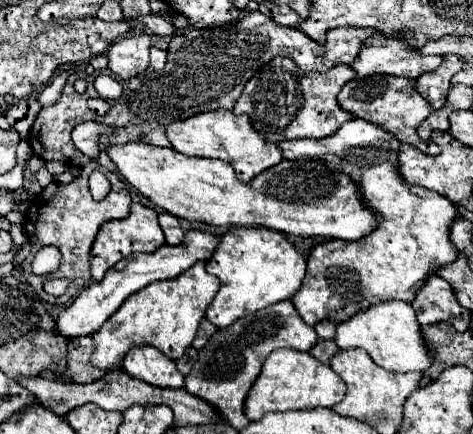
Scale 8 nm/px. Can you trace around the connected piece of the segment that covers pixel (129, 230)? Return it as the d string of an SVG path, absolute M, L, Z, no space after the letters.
M133 203L131 205L131 215L125 217L125 219L119 219L119 221L107 221L101 225L95 241L93 241L93 247L91 247L91 253L89 253L89 261L91 261L91 277L95 281L101 281L103 275L121 259L133 255L133 253L153 253L155 249L159 249L161 245L165 243L163 239L163 231L157 223L157 211L147 207L147 205L141 205L141 203Z

